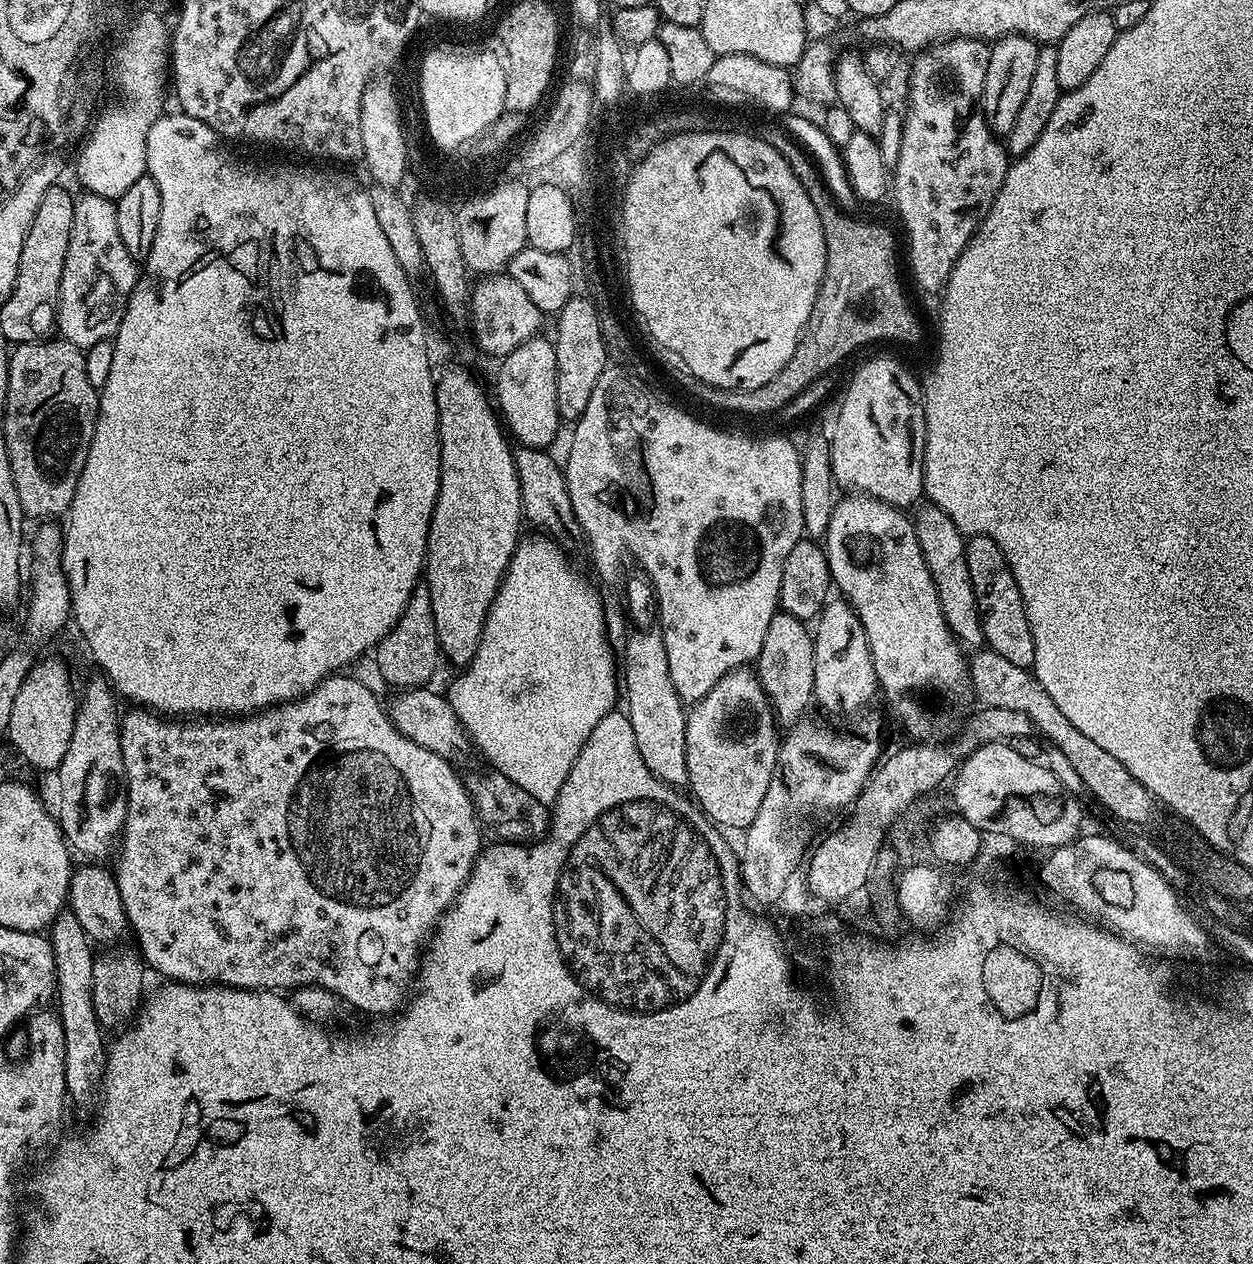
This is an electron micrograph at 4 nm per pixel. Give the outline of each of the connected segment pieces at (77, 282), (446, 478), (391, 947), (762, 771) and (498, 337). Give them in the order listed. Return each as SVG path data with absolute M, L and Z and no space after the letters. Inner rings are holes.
M84 192L80 196L75 199L70 243L62 282L59 283L56 328L63 339L78 349L86 350L115 335L129 294L136 288L138 264L124 247L118 233L115 203L92 193Z
M448 366L439 373L436 380L436 405L438 406L438 422L440 423L440 485L438 486L438 498L432 515L432 525L428 531L428 555L424 565L423 575L430 590L430 602L434 606L434 626L436 637L440 643L440 650L445 661L452 664L467 666L474 658L478 650L480 635L486 622L486 614L494 602L494 598L500 589L500 583L504 580L504 573L508 570L508 564L512 561L512 555L516 545L522 539L520 524L522 525L522 509L520 507L520 487L518 486L518 474L516 473L516 457L513 445L502 427L501 417L494 407L493 401L484 393L484 388L464 368Z
M333 674L327 676L321 684L308 692L300 700L291 700L289 704L276 704L273 708L266 708L251 714L237 716L235 718L161 718L151 710L145 710L139 706L133 707L133 712L126 711L119 721L120 738L122 748L122 758L124 759L124 783L126 785L126 795L128 809L126 810L126 820L124 831L118 840L118 856L120 861L114 867L116 885L122 894L122 906L126 910L128 927L131 935L136 935L135 943L138 951L147 967L164 975L163 979L177 984L224 984L228 988L255 988L257 990L295 990L315 986L324 988L328 992L336 995L337 1001L349 1004L352 1008L357 1008L360 1012L370 1012L376 1018L382 1018L386 1012L396 1014L405 1007L410 993L418 980L420 971L420 961L422 959L422 949L426 941L431 937L434 929L439 925L440 917L456 903L464 884L470 878L472 867L476 865L476 857L482 851L480 844L480 832L482 825L477 820L477 813L472 804L472 799L465 788L465 781L459 776L451 763L443 760L438 754L410 742L392 724L392 718L388 715L381 697L370 694L362 682L358 682L351 674Z
M748 666L727 672L710 690L710 694L695 701L687 709L686 715L686 766L688 784L692 788L691 795L695 803L719 827L726 830L732 828L739 832L747 829L758 814L758 806L762 806L762 798L766 798L766 790L774 782L780 750L780 740L772 729L770 708L757 673Z
M488 274L475 281L472 290L472 307L470 309L470 325L476 344L488 356L503 358L509 356L522 342L541 331L540 323L546 320L545 313L530 302L526 290L514 282L507 274Z

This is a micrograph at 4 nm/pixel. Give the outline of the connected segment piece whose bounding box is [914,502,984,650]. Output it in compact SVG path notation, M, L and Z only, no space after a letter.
M928 502L925 505L925 508L915 509L917 512L916 516L914 515L914 523L922 558L926 558L930 578L934 578L934 586L938 590L938 602L942 606L946 626L961 645L969 649L972 647L972 650L979 649L984 644L984 635L978 614L978 602L974 598L974 586L970 582L970 570L966 570L964 561L966 537L958 530L958 526L954 526L954 522L950 522L946 513L938 510L936 504Z

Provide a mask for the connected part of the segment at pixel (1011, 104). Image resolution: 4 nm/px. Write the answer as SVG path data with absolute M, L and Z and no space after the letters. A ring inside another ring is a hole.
M1004 36L989 47L990 62L986 66L986 82L980 95L979 111L983 112L993 136L1004 138L1014 124L1018 110L1026 99L1039 47L1029 36Z

